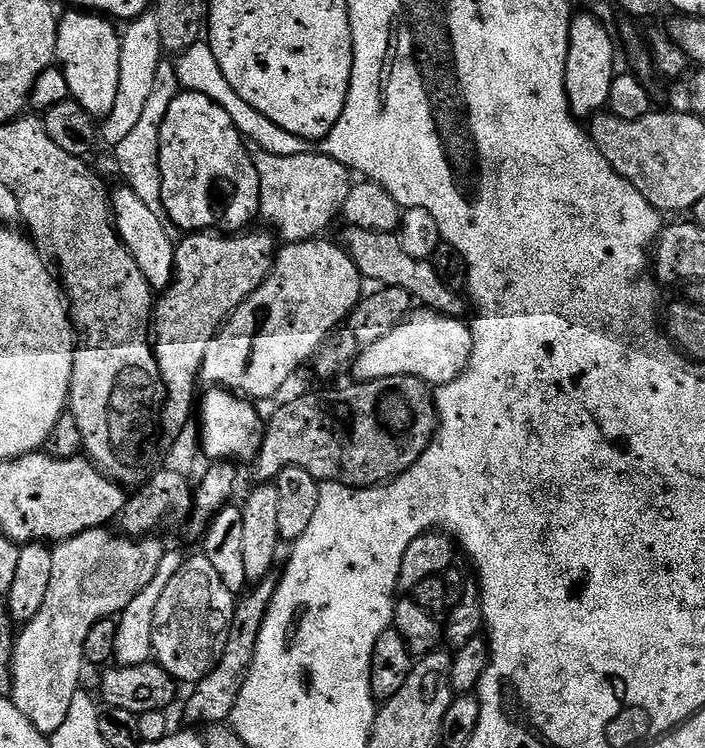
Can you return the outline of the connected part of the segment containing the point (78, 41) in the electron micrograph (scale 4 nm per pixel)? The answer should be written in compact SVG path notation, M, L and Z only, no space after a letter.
M68 10L59 17L56 35L56 59L61 74L66 78L68 95L82 106L82 110L93 118L105 118L114 110L114 98L118 98L118 74L120 73L120 37L117 25L103 14L87 10Z

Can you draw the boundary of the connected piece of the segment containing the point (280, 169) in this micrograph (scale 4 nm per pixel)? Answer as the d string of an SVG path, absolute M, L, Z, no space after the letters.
M311 150L296 156L257 151L252 161L258 170L259 215L262 220L264 216L265 222L269 224L267 227L284 244L301 244L323 237L332 219L335 216L337 219L343 213L346 198L350 198L354 176L342 162L323 154L315 156Z

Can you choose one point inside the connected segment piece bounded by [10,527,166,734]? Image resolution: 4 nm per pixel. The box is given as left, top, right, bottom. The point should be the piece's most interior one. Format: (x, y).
(94, 575)

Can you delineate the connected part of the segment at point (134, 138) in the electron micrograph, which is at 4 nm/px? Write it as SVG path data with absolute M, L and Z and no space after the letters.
M161 59L158 71L154 73L154 86L150 89L150 98L146 102L146 107L142 110L142 115L136 123L134 130L125 139L114 147L114 159L119 175L124 175L123 183L150 210L159 213L162 208L162 174L160 173L160 135L162 134L162 122L166 122L166 110L170 110L170 102L179 96L182 89L178 82L176 65L171 59Z

